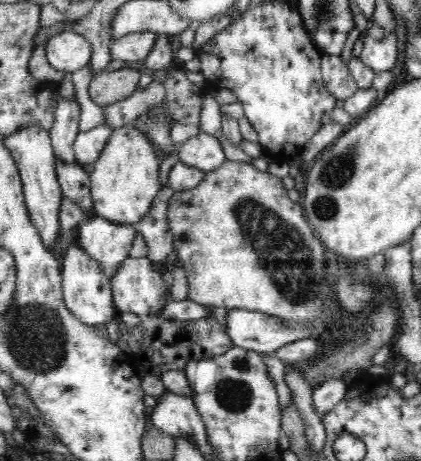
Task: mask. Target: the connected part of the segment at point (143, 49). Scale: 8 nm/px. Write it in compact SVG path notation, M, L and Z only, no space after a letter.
M136 31L121 36L111 43L111 60L120 62L140 62L145 60L153 49L157 33L150 31Z

